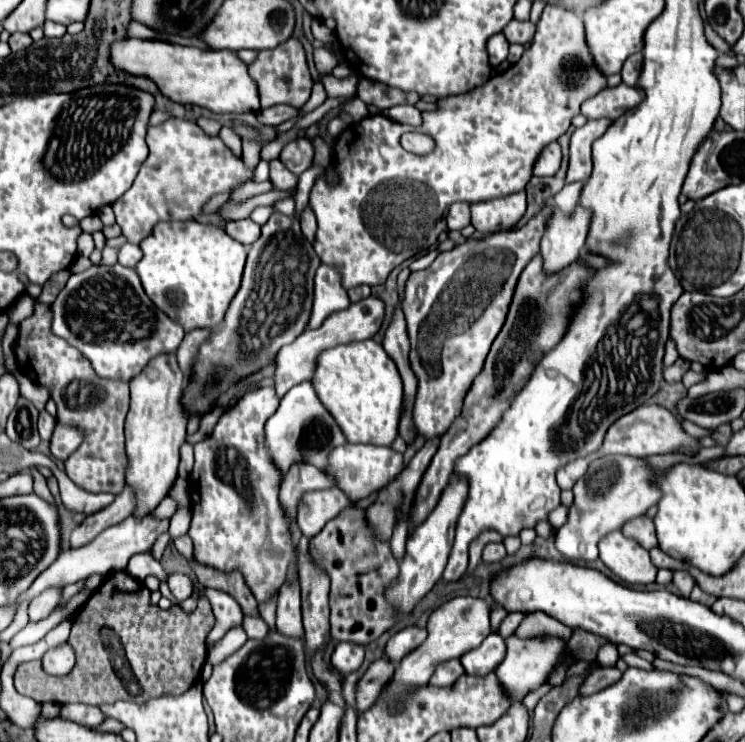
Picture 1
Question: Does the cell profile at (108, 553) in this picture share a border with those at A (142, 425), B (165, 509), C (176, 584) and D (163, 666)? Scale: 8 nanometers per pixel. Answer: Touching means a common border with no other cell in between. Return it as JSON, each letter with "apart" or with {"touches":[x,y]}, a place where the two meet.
{"A":{"touches":[143,515]},"B":{"touches":[159,518]},"C":"apart","D":{"touches":[114,572]}}

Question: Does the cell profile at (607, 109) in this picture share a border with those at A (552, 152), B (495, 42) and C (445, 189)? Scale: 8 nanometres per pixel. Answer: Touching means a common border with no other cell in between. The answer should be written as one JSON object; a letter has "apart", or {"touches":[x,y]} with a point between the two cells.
{"A":"apart","B":"apart","C":{"touches":[590,98]}}

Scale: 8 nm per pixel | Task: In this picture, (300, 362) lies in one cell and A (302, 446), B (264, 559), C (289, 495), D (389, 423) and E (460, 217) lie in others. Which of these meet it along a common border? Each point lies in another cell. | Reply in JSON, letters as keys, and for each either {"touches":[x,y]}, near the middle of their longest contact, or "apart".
{"A":{"touches":[295,385]},"B":{"touches":[276,392]},"C":"apart","D":{"touches":[336,346]},"E":"apart"}

